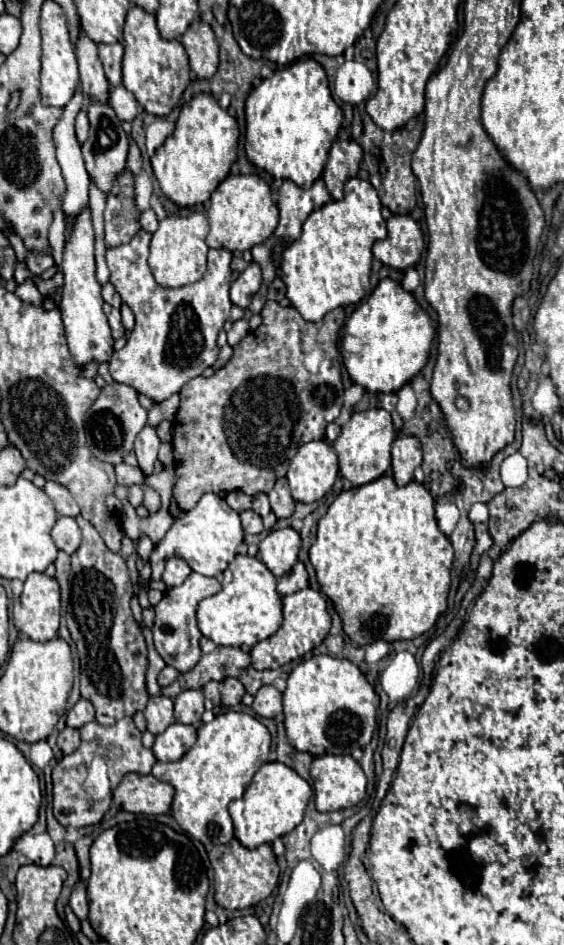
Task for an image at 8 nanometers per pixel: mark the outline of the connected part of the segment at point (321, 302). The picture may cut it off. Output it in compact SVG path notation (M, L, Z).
M352 177L344 185L344 199L330 201L310 213L302 227L302 237L284 251L282 271L288 287L286 297L306 321L320 321L336 307L358 303L370 293L372 245L386 237L381 209L372 183Z

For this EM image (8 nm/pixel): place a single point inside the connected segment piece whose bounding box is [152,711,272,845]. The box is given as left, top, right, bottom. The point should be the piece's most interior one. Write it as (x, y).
(220, 766)

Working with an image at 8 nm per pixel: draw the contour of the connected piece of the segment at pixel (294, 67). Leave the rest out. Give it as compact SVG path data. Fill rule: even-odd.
M312 57L298 59L286 69L276 71L270 79L264 79L246 99L246 155L248 159L274 175L276 179L290 179L302 189L310 189L316 179L320 179L326 159L328 159L328 149L334 143L340 123L342 123L342 109L334 103L330 87L328 87L328 77L324 73L324 67L314 61Z

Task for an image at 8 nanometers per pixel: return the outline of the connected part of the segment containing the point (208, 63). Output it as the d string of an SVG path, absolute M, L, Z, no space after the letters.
M200 17L182 35L182 45L190 57L190 67L198 79L210 79L218 69L218 43L214 31Z

